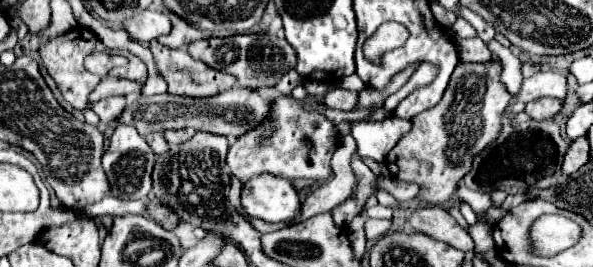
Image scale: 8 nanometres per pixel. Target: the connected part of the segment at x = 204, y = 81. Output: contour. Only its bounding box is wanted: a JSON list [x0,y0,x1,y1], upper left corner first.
[149,40,237,98]

